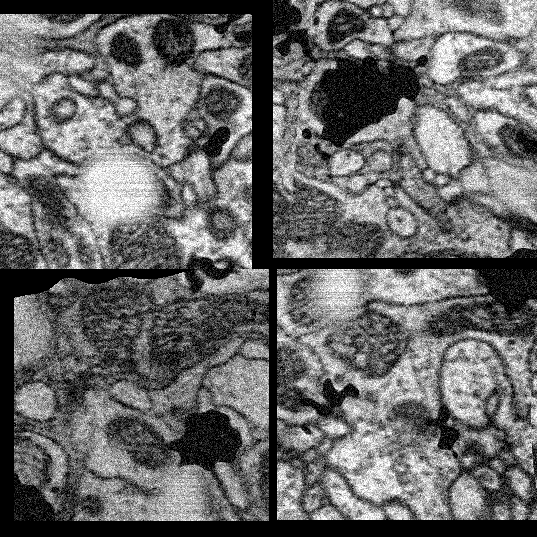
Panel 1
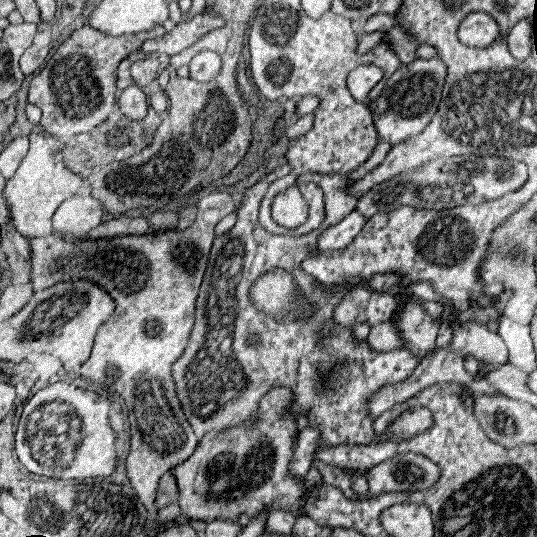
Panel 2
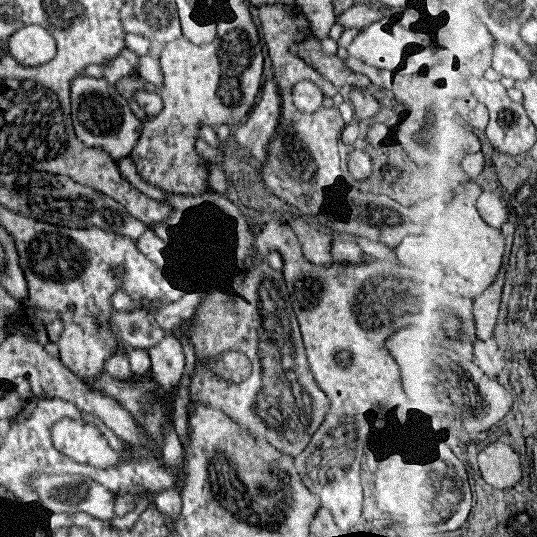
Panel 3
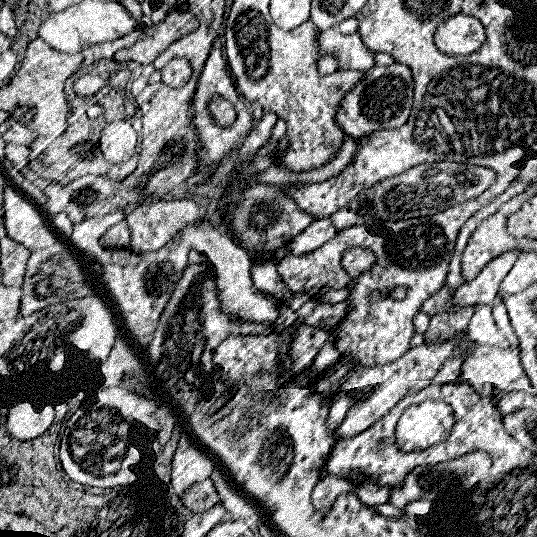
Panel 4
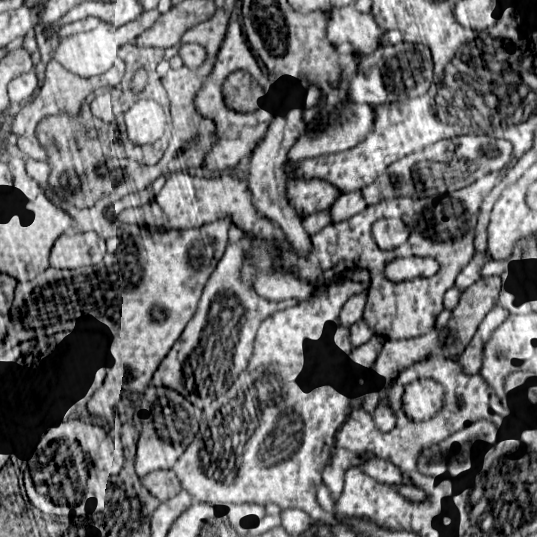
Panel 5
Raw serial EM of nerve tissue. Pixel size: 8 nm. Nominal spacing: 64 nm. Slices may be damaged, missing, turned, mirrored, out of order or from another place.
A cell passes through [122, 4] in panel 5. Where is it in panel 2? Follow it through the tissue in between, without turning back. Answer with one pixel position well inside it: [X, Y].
[134, 9]

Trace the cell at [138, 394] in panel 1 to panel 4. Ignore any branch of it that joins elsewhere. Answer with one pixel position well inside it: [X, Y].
[7, 301]

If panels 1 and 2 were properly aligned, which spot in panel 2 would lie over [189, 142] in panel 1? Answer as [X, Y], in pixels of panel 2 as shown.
[388, 37]

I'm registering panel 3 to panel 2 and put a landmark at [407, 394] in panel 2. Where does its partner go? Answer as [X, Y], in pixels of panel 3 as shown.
[83, 411]

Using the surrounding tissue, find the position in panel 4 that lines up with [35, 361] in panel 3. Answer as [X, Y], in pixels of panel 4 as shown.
[437, 351]

